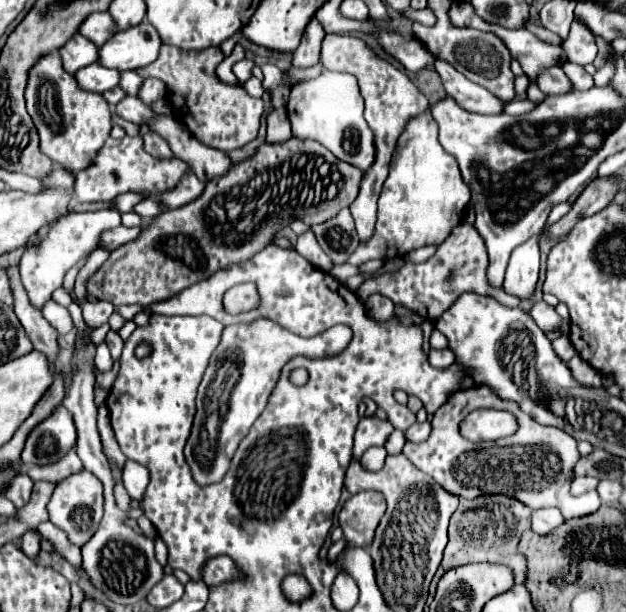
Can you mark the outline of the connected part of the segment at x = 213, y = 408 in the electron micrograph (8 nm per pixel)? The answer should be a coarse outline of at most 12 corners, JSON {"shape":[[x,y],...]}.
{"shape":[[269,319],[225,327],[199,385],[185,459],[221,481],[295,355],[333,355]]}

